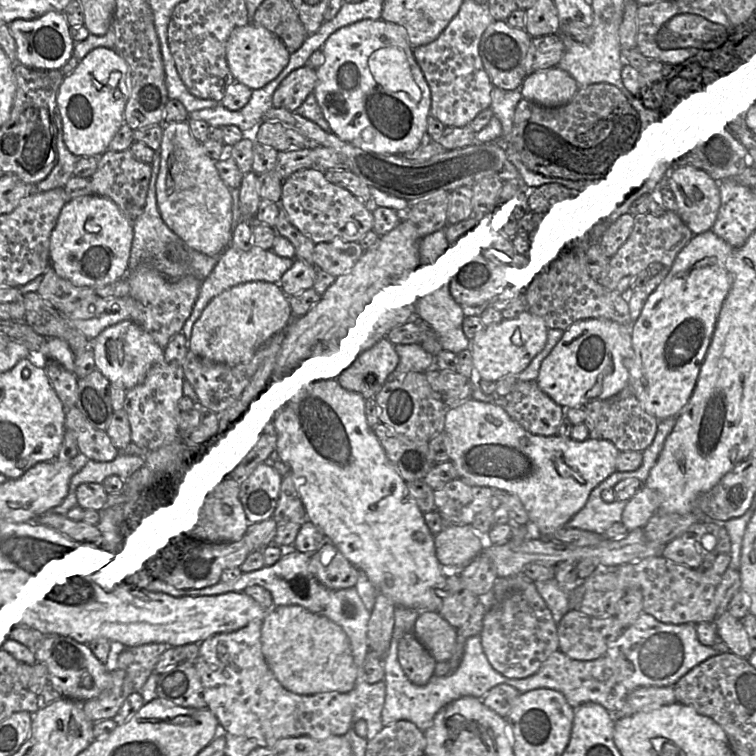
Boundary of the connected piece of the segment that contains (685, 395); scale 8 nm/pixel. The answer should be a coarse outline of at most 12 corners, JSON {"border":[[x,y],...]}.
{"border":[[693,235],[631,323],[628,385],[657,420],[694,391],[734,248]]}

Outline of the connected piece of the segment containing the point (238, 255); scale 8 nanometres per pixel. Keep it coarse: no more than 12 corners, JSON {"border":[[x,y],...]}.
{"border":[[230,245],[202,282],[183,327],[189,348],[193,326],[215,297],[234,286],[278,284],[293,259],[255,245]]}

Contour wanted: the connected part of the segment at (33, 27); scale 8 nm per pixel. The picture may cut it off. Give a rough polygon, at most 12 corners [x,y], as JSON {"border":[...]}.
{"border":[[62,12],[8,28],[18,62],[61,69],[75,42]]}

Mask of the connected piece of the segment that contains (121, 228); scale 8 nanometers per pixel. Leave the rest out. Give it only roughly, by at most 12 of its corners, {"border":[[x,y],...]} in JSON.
{"border":[[109,198],[70,199],[50,267],[76,286],[125,278],[134,222]]}

